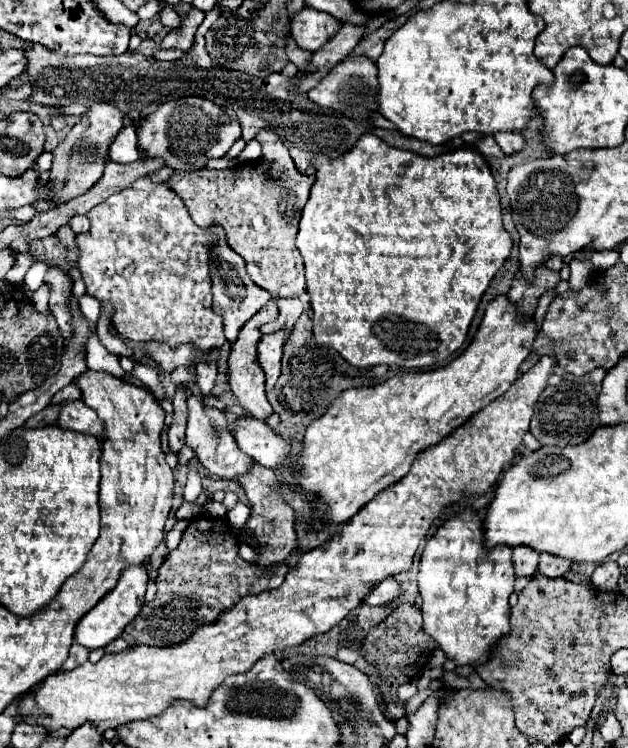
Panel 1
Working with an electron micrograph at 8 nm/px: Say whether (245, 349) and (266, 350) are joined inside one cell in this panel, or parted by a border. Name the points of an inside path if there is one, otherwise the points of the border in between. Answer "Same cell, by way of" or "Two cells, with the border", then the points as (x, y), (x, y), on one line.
Two cells, with the border (262, 335), (256, 347), (256, 353), (257, 362), (259, 363), (259, 366), (262, 368), (262, 371), (265, 373), (266, 392)

